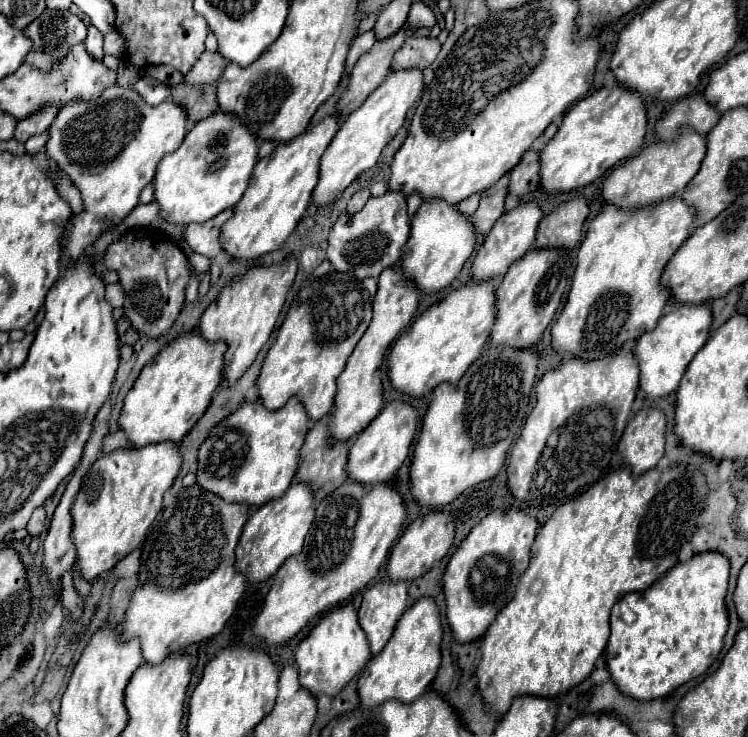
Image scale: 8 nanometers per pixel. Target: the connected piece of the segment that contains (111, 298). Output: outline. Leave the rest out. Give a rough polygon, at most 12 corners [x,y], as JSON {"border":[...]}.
{"border":[[106,284],[106,300],[114,308],[122,306],[120,284]]}

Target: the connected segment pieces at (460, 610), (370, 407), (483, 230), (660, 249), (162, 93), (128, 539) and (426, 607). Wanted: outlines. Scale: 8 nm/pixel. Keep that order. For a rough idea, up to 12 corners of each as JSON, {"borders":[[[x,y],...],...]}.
{"borders":[[[482,518],[442,576],[458,642],[512,600],[538,522]],[[398,268],[378,278],[372,322],[338,376],[332,442],[382,408],[380,368],[418,310]],[[508,174],[488,188],[470,216],[478,234],[488,234],[504,214]],[[676,196],[606,204],[578,248],[554,350],[582,360],[650,332],[690,236]],[[150,78],[134,84],[134,90],[152,106],[168,100],[170,86]],[[172,442],[96,460],[72,502],[82,580],[140,546],[174,484]],[[420,598],[392,640],[362,670],[358,696],[372,708],[412,702],[440,666],[442,624]]]}

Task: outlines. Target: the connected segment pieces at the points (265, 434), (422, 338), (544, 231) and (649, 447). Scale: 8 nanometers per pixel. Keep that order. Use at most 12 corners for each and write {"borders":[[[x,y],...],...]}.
{"borders":[[[242,404],[200,446],[198,484],[264,506],[294,480],[308,422]],[[494,282],[452,290],[388,354],[394,390],[458,384],[494,324]],[[560,204],[540,220],[534,248],[570,252],[582,238],[588,204]],[[658,408],[628,422],[618,454],[636,476],[664,456],[666,418]]]}

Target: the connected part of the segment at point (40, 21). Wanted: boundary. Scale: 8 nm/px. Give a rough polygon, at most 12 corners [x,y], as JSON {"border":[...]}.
{"border":[[48,10],[24,28],[24,62],[40,72],[86,40],[70,10]]}

